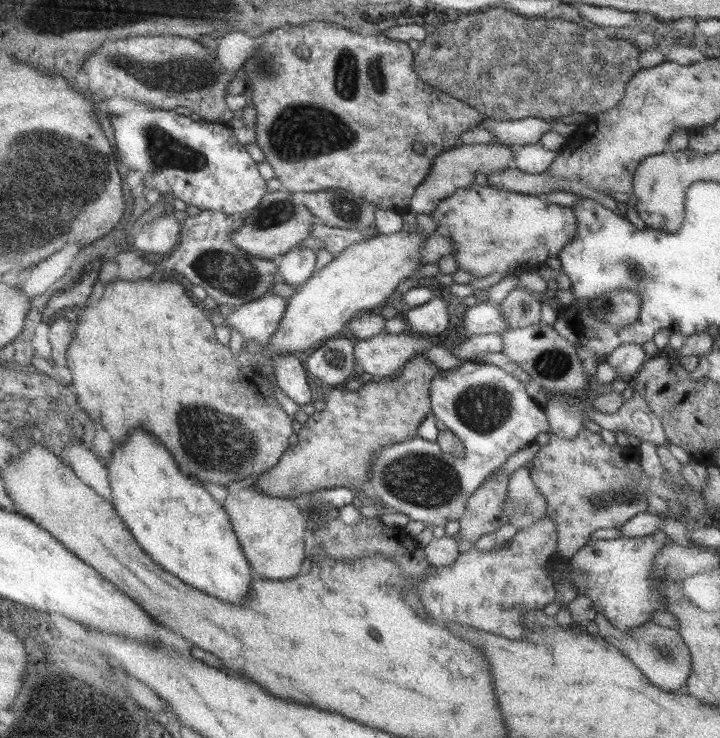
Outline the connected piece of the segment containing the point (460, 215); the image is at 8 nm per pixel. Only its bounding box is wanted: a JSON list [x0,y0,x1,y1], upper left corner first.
[428,184,577,278]

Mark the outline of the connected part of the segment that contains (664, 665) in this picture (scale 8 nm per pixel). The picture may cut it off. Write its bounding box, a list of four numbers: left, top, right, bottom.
[594,612,691,692]

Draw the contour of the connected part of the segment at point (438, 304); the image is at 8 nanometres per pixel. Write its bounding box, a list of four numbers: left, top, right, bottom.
[405,297,449,336]

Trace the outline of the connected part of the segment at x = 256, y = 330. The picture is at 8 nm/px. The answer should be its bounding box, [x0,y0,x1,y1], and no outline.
[221,292,285,348]

